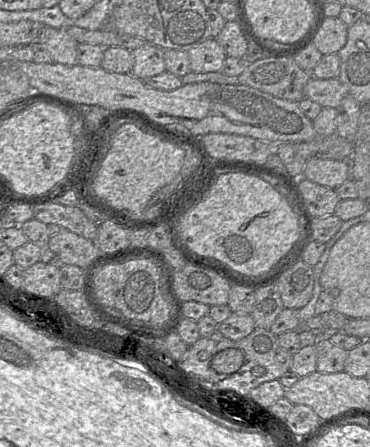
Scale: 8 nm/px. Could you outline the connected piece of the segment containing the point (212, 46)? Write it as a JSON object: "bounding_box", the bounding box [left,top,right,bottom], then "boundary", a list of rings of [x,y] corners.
{"bounding_box":[187,38,227,73],"boundary":[[[210,38],[187,52],[190,70],[194,73],[222,71],[227,55],[216,38]]]}

